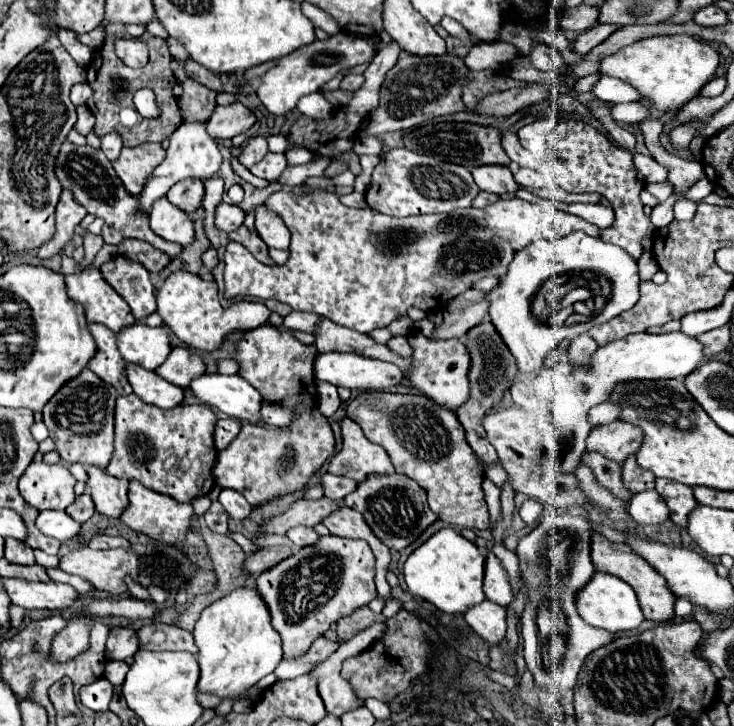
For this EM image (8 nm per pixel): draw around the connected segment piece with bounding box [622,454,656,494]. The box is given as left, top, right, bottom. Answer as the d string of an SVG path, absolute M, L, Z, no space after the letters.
M628 456L628 460L624 462L624 486L628 490L632 490L632 494L638 494L638 492L644 492L644 490L652 490L654 488L654 480L656 476L644 468L638 466L636 462L636 456Z

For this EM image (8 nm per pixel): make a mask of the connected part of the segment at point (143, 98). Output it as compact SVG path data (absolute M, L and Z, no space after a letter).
M138 90L134 94L134 104L136 104L136 110L140 112L140 116L144 116L144 118L160 116L160 108L156 104L156 96L152 90Z

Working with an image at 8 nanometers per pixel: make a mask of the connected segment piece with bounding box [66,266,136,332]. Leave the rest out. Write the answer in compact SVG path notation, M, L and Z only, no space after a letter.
M94 266L66 276L66 288L68 296L84 306L88 322L104 324L112 332L136 322L128 304L116 294L116 290L112 290L112 286L104 284L100 270Z

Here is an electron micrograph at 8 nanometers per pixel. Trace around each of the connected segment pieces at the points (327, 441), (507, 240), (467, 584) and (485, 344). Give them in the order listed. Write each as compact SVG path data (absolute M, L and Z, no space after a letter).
M270 324L258 326L242 336L238 342L236 362L240 364L240 376L246 378L264 400L274 404L296 408L298 416L292 426L270 428L242 424L242 432L236 440L218 452L214 466L216 484L240 492L250 504L262 506L272 500L284 498L308 484L308 480L322 468L328 456L334 454L334 434L328 420L320 414L316 384L314 384L314 358L316 346L298 342L290 332L278 330Z
M304 186L280 190L266 202L270 210L282 216L292 234L288 262L276 266L265 265L240 243L230 242L224 256L226 300L234 300L236 296L254 296L262 300L274 298L278 302L290 304L294 310L312 310L340 326L370 334L372 330L386 328L392 320L404 316L410 306L418 306L426 312L442 310L452 298L466 292L476 280L484 276L506 274L514 254L532 244L530 202L518 198L498 200L496 204L490 204L482 210L464 208L452 214L394 218L372 208L348 208L332 192L316 190L304 194L302 198L296 198L296 192L304 192Z
M442 528L410 554L404 564L404 580L414 596L432 602L442 612L462 614L486 600L482 590L484 562L486 554L474 542L466 540L452 528Z
M484 322L484 324L472 328L466 338L468 338L466 348L472 356L472 366L470 366L470 372L468 372L470 398L468 398L468 402L464 402L464 406L460 406L460 410L456 410L456 416L466 430L466 440L472 446L472 450L476 452L478 462L482 466L482 472L486 472L498 460L498 454L486 438L486 430L482 428L482 418L484 418L486 410L490 410L492 404L498 402L502 398L502 394L510 388L510 382L518 374L518 368L516 368L516 360L512 358L510 350L504 346L502 338L498 336L496 328L490 322Z

